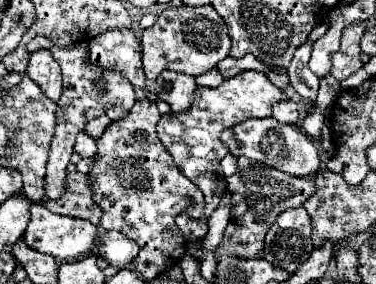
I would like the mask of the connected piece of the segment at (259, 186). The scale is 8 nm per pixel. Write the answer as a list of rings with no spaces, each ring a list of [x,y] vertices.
[[[244,156],[238,158],[238,170],[236,174],[232,174],[226,182],[228,182],[228,190],[230,192],[238,192],[246,198],[248,202],[248,212],[240,218],[232,218],[226,226],[224,238],[216,250],[216,260],[222,254],[234,254],[234,256],[242,256],[242,258],[258,258],[262,248],[264,248],[264,236],[268,232],[268,228],[274,224],[276,216],[288,208],[300,208],[304,204],[304,200],[308,200],[308,196],[312,196],[312,192],[316,192],[316,176],[288,176],[280,170],[274,170],[270,166],[258,164],[254,160],[248,160]]]

